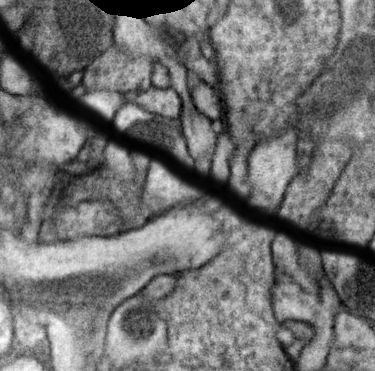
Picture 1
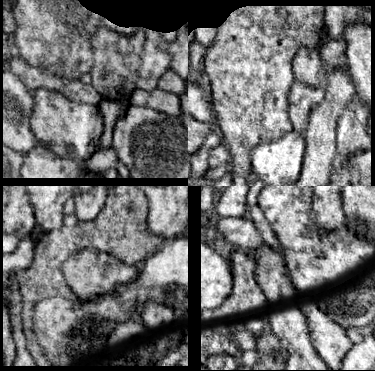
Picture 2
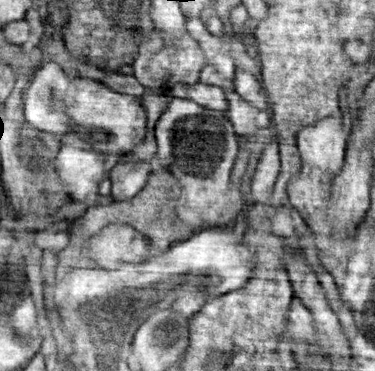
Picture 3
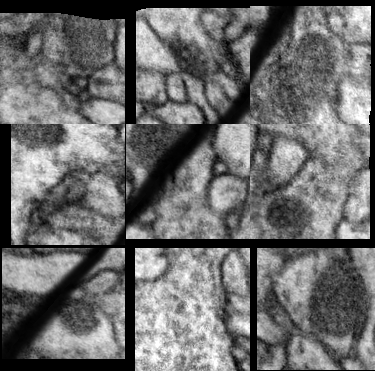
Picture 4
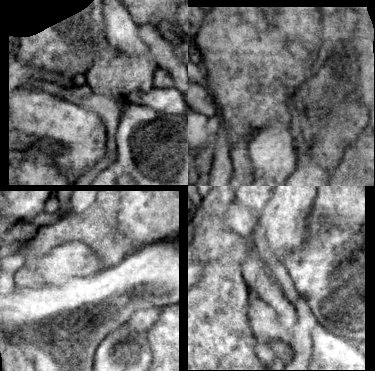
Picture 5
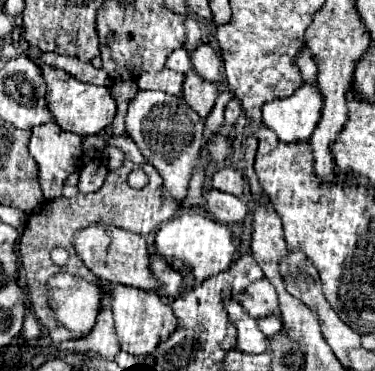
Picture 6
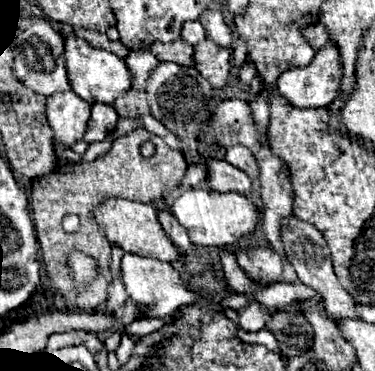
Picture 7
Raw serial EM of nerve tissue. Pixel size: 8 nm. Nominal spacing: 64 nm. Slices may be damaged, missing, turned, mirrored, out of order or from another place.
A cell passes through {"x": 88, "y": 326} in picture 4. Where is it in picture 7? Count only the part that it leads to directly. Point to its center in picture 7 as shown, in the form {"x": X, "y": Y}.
{"x": 157, "y": 288}

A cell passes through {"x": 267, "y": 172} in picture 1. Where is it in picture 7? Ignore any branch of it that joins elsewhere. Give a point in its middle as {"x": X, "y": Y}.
{"x": 316, "y": 87}

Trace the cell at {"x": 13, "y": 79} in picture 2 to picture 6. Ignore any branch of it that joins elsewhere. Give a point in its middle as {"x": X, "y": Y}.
{"x": 19, "y": 97}

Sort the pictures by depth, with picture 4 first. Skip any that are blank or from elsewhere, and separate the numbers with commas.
4, 1, 5, 3, 2, 6, 7

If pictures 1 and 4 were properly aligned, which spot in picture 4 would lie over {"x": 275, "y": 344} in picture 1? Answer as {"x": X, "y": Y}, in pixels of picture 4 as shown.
{"x": 228, "y": 358}

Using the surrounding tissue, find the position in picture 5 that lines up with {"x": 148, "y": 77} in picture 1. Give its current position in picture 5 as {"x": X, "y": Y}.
{"x": 148, "y": 80}

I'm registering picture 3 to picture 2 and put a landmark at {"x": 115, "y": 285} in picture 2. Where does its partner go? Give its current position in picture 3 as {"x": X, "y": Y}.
{"x": 149, "y": 266}

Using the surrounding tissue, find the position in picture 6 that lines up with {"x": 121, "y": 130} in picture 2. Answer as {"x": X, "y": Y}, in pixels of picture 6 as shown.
{"x": 130, "y": 113}

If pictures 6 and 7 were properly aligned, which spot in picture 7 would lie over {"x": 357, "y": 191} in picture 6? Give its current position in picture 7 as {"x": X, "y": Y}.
{"x": 368, "y": 168}

